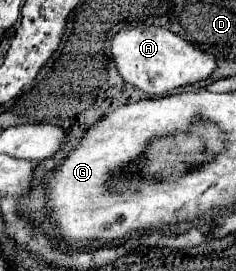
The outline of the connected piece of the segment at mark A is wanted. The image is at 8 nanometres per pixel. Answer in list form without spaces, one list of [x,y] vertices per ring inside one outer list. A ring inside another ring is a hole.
[[[127,24],[125,28],[121,28],[111,40],[111,58],[119,58],[115,60],[115,66],[125,82],[137,86],[139,90],[151,96],[163,96],[181,86],[205,80],[215,70],[213,54],[201,52],[181,36],[161,26],[149,26],[149,24],[139,26]]]

